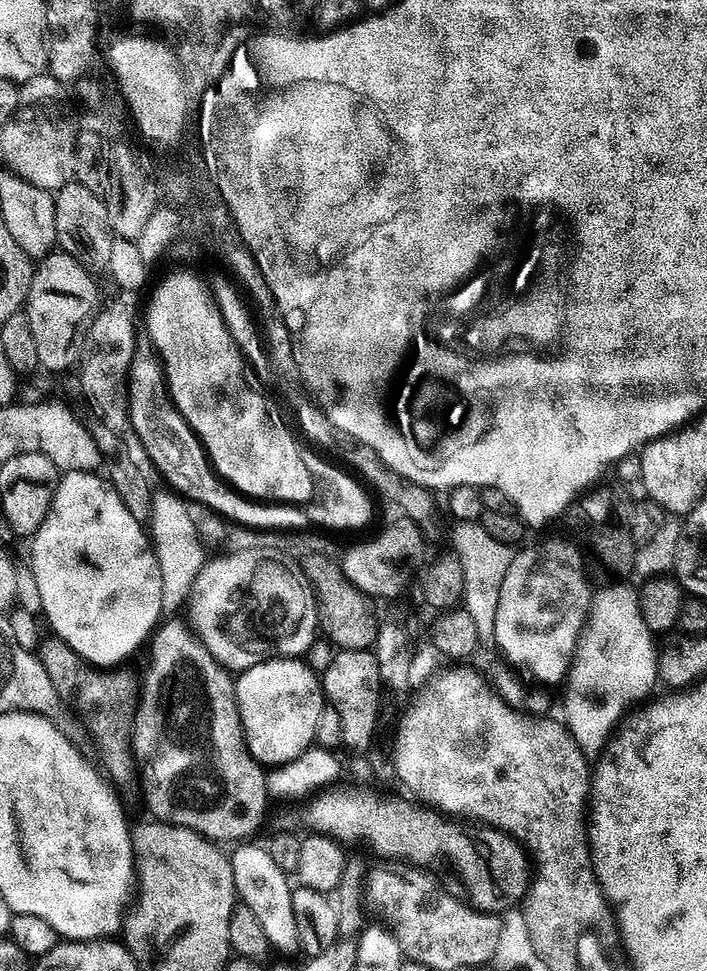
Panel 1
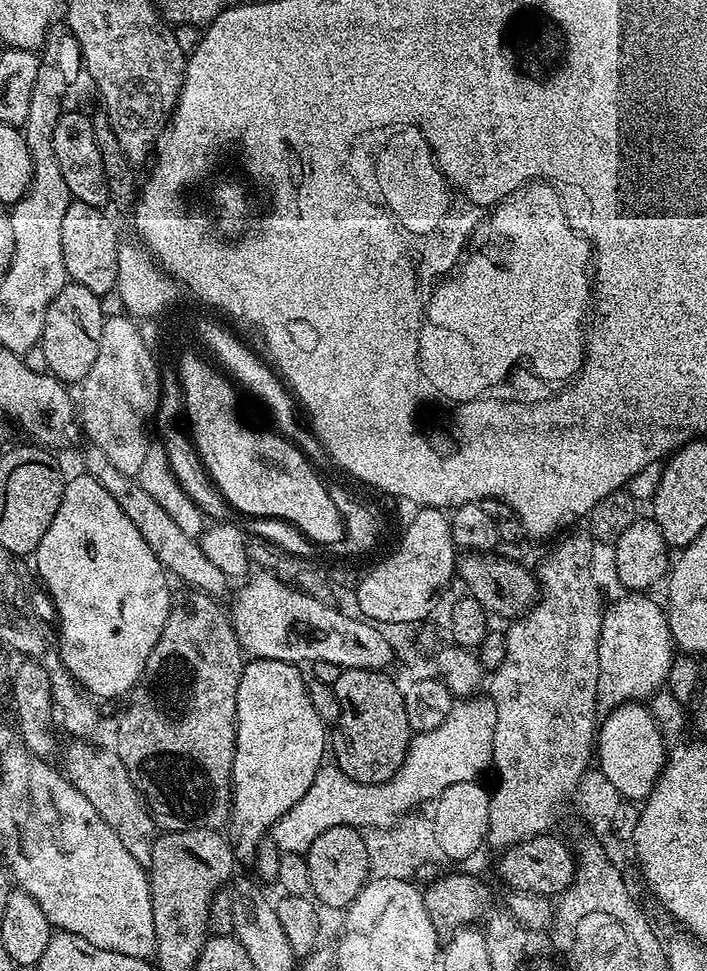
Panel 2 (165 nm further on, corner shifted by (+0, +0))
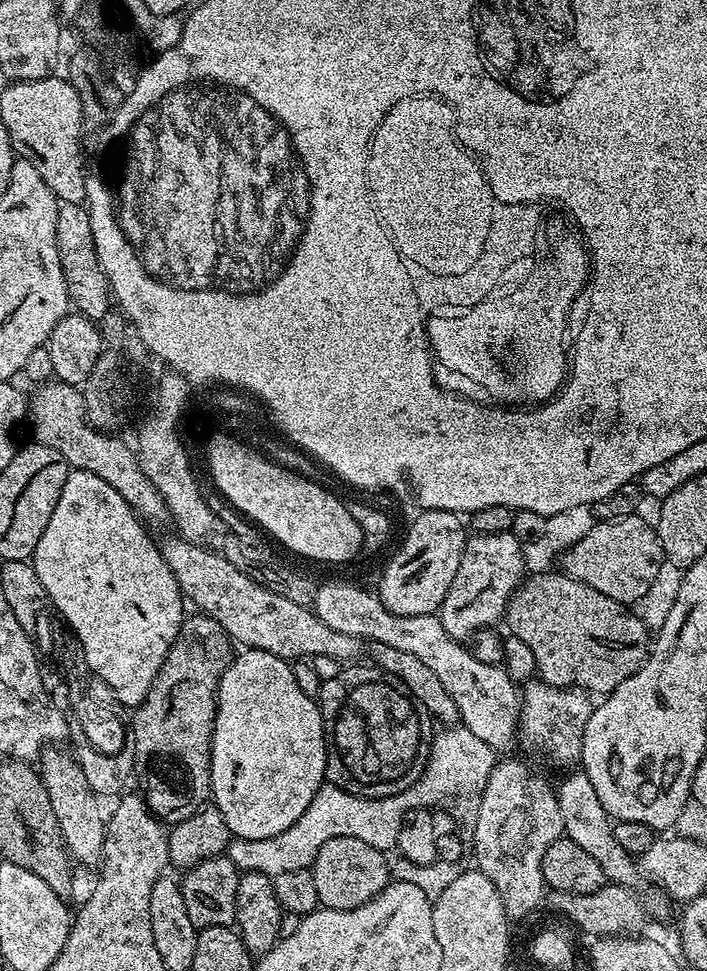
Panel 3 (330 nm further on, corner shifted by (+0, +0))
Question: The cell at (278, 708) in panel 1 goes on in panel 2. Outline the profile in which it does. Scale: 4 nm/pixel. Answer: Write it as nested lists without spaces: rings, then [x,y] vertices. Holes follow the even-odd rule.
[[[249,659],[244,665],[238,682],[238,706],[236,707],[236,749],[232,763],[232,810],[226,825],[226,839],[237,861],[252,862],[257,857],[260,840],[272,831],[272,825],[310,790],[314,774],[325,763],[326,726],[310,702],[306,676],[299,667],[281,660]]]

